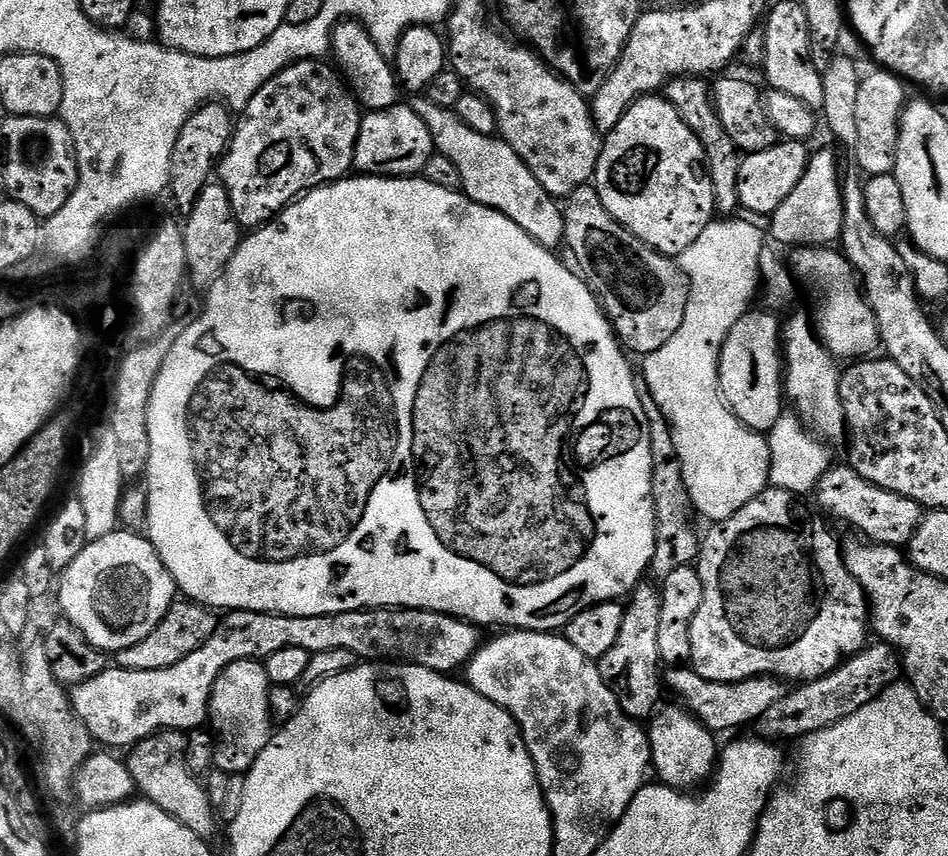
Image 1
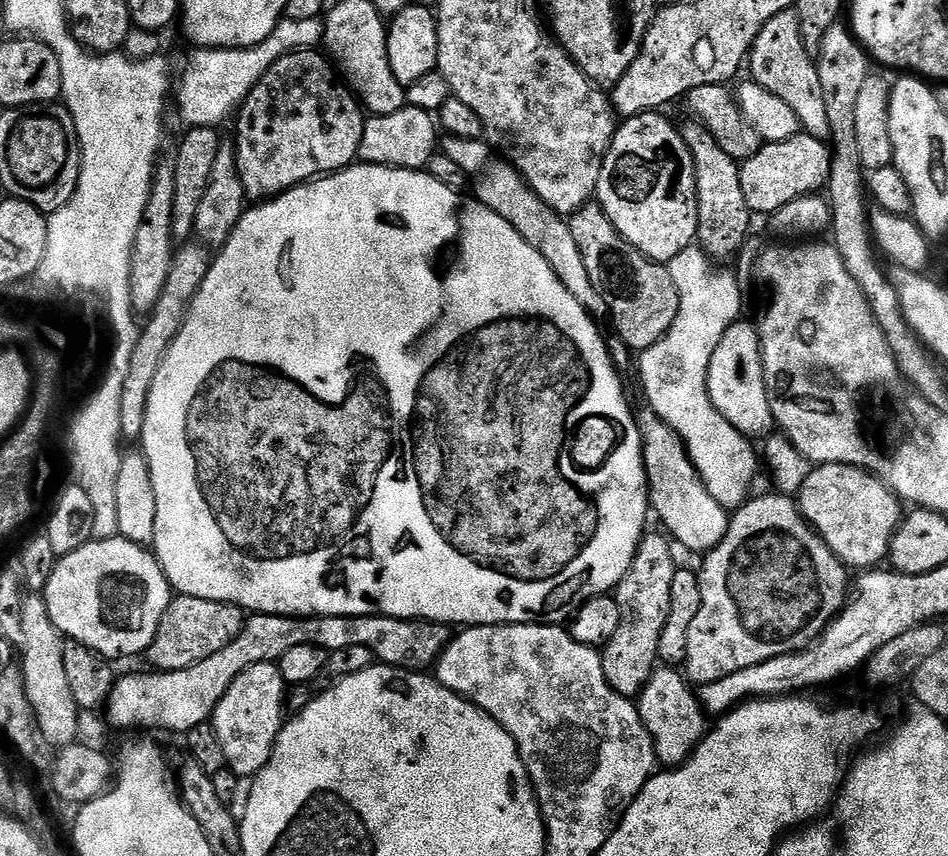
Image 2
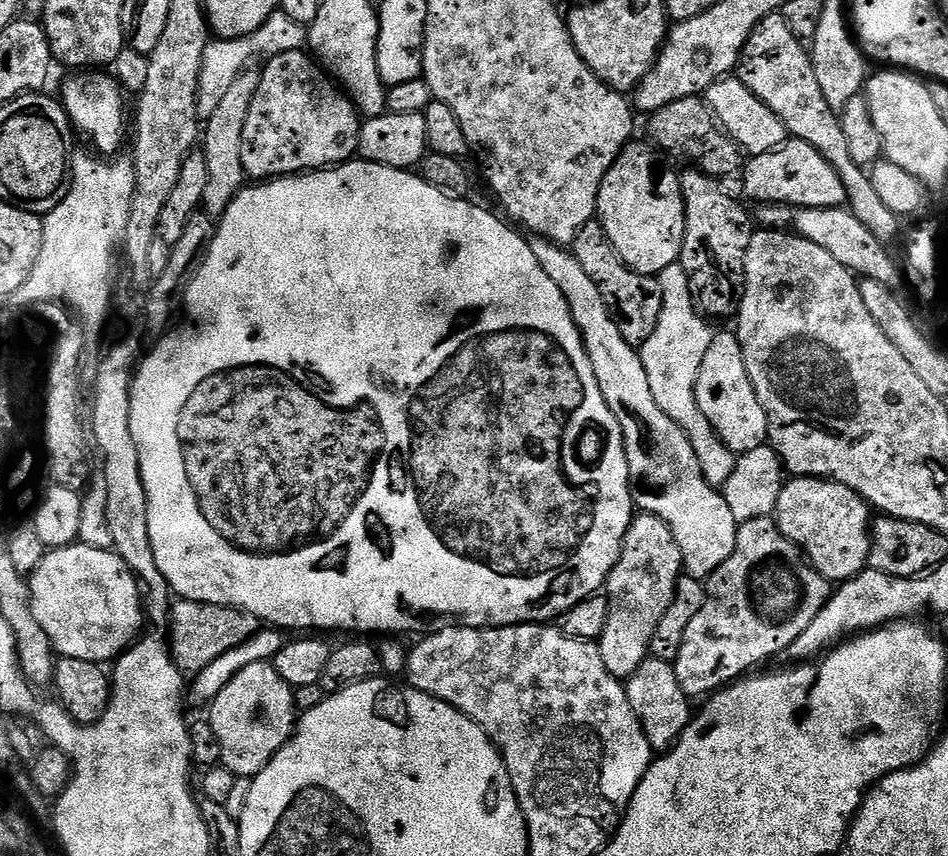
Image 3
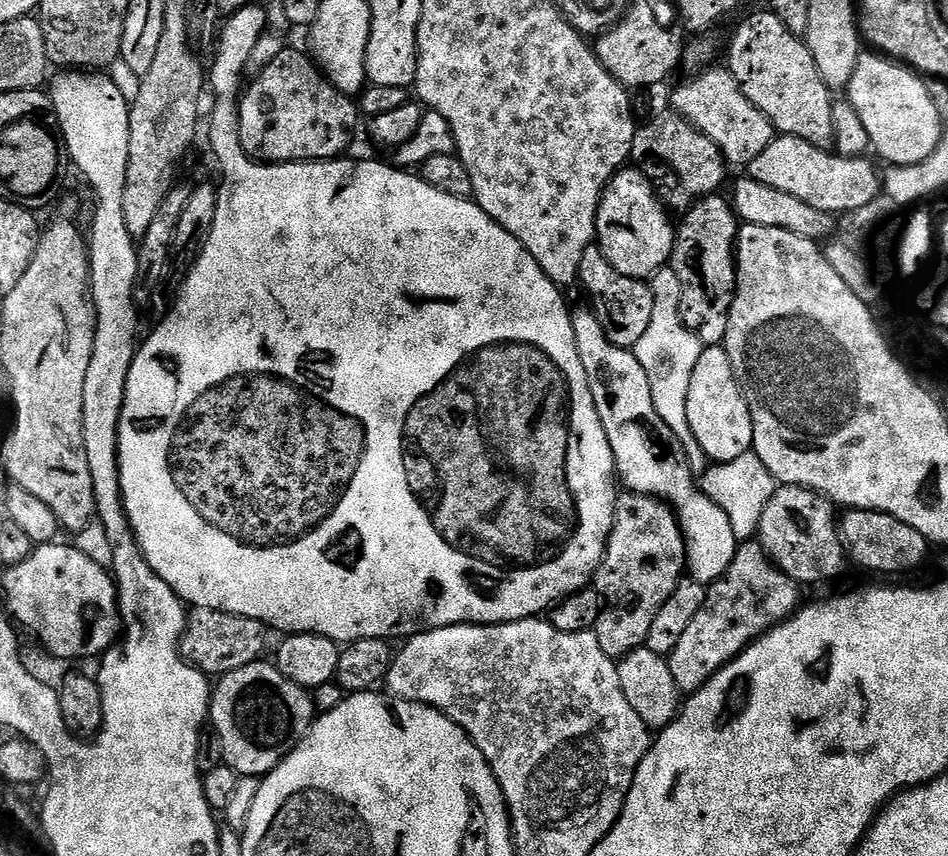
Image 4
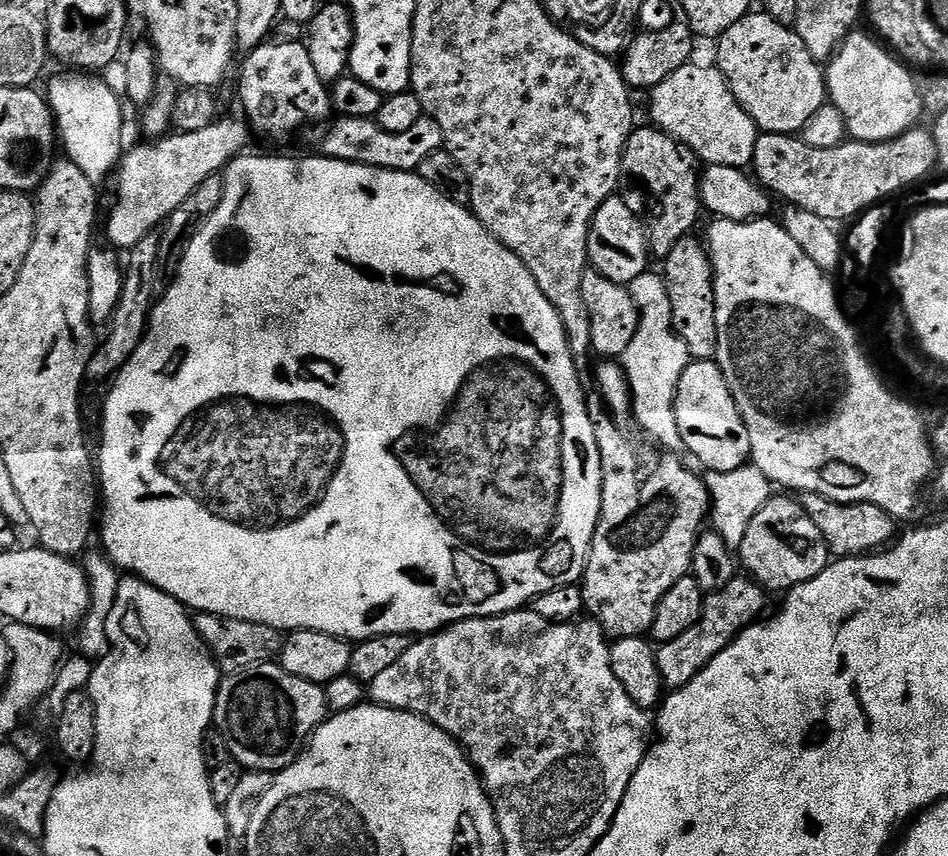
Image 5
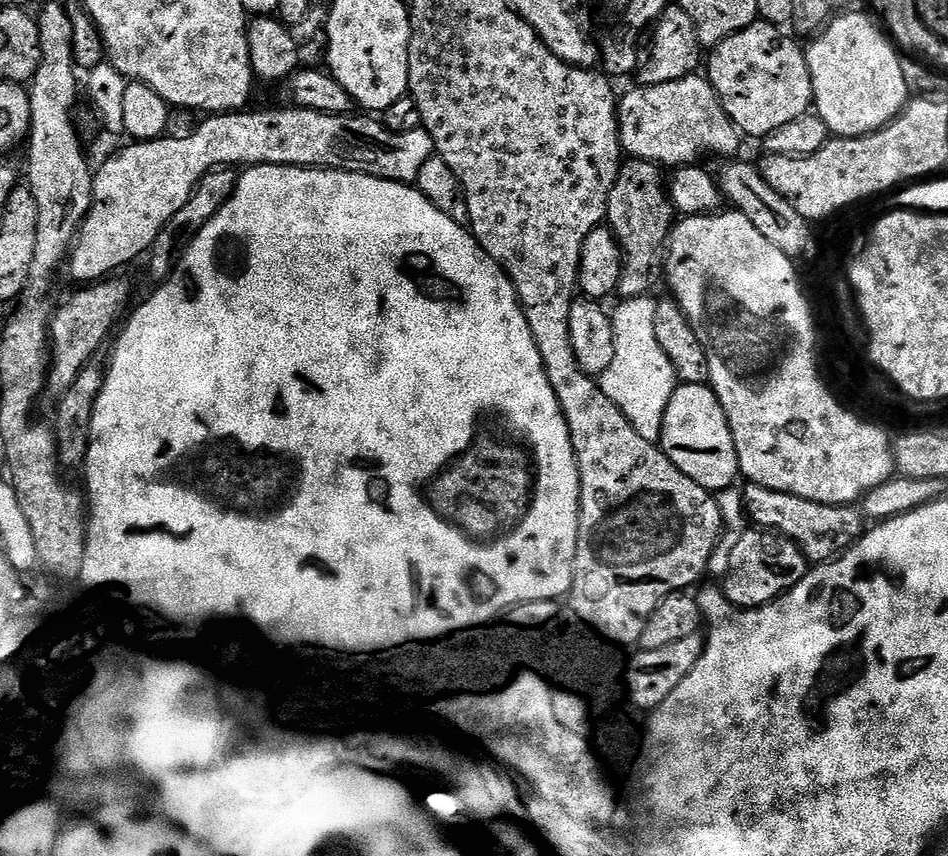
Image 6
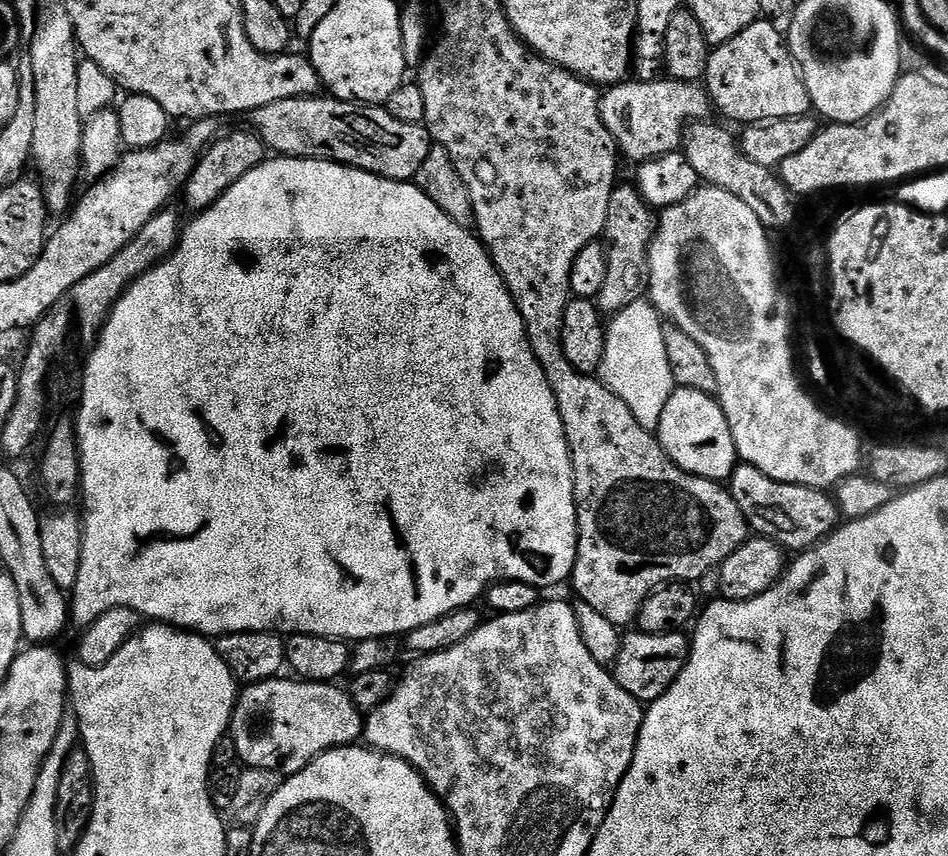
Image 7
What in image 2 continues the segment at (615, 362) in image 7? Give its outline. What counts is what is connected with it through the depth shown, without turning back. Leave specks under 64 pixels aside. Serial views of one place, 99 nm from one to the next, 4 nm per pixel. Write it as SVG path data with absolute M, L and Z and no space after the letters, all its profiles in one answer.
M699 246L682 250L666 267L680 301L670 330L654 346L643 349L641 355L644 357L640 360L640 380L644 383L647 407L680 435L710 498L723 508L735 510L753 491L753 481L758 476L756 452L752 449L753 441L730 426L710 402L708 371L722 334L741 319L744 296L735 274L723 272L723 267L709 260Z

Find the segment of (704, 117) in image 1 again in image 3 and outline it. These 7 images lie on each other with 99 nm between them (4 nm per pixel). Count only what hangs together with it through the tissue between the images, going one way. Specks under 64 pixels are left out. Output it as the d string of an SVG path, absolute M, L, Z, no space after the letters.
M688 170L680 181L684 191L686 230L678 263L690 282L692 298L705 317L731 317L738 308L738 293L744 283L744 259L752 241L754 220L726 189L707 172Z

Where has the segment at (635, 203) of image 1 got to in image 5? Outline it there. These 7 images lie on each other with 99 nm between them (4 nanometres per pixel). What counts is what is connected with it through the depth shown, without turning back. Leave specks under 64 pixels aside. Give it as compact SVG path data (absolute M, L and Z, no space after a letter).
M613 198L604 203L596 212L592 220L592 229L588 231L588 263L598 274L610 278L610 282L630 286L634 278L638 278L646 271L649 271L650 249L648 247L648 236L644 232L644 226L639 216L630 210L627 199Z

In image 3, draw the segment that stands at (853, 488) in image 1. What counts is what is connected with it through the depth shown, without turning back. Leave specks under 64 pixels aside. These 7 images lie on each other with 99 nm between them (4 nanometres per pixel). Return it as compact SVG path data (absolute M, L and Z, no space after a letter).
M817 476L789 479L778 497L774 519L780 533L799 546L808 563L828 581L849 580L868 567L874 512L850 486Z

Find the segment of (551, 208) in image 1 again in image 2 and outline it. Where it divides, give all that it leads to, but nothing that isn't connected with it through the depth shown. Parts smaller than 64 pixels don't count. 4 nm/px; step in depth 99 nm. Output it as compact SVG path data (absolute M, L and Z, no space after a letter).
M445 135L442 140L442 154L446 158L451 158L467 174L475 199L490 210L494 210L494 214L506 218L506 222L510 222L510 226L514 226L514 230L518 230L518 234L522 234L522 238L526 238L526 242L530 242L530 246L534 246L534 250L538 250L538 254L546 258L546 262L552 267L562 286L566 286L566 290L570 290L570 294L578 298L580 305L589 314L599 318L608 312L608 302L590 282L586 266L582 263L582 254L578 254L574 234L570 234L565 219L550 211L534 195L532 189L525 184L511 164L497 155L483 139L467 140Z

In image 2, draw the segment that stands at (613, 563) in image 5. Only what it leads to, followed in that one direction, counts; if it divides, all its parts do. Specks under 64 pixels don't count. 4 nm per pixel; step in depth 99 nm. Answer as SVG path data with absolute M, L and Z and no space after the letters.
M648 534L641 539L630 570L620 580L620 583L616 585L614 595L618 602L620 621L618 622L618 630L614 630L614 638L610 638L610 642L605 644L602 649L606 682L620 696L629 698L639 696L658 667L660 659L658 654L658 638L662 638L662 630L666 626L666 618L670 614L670 585L674 582L674 574L678 564L677 561L672 561L673 545L665 535L659 535L651 536L651 534Z

